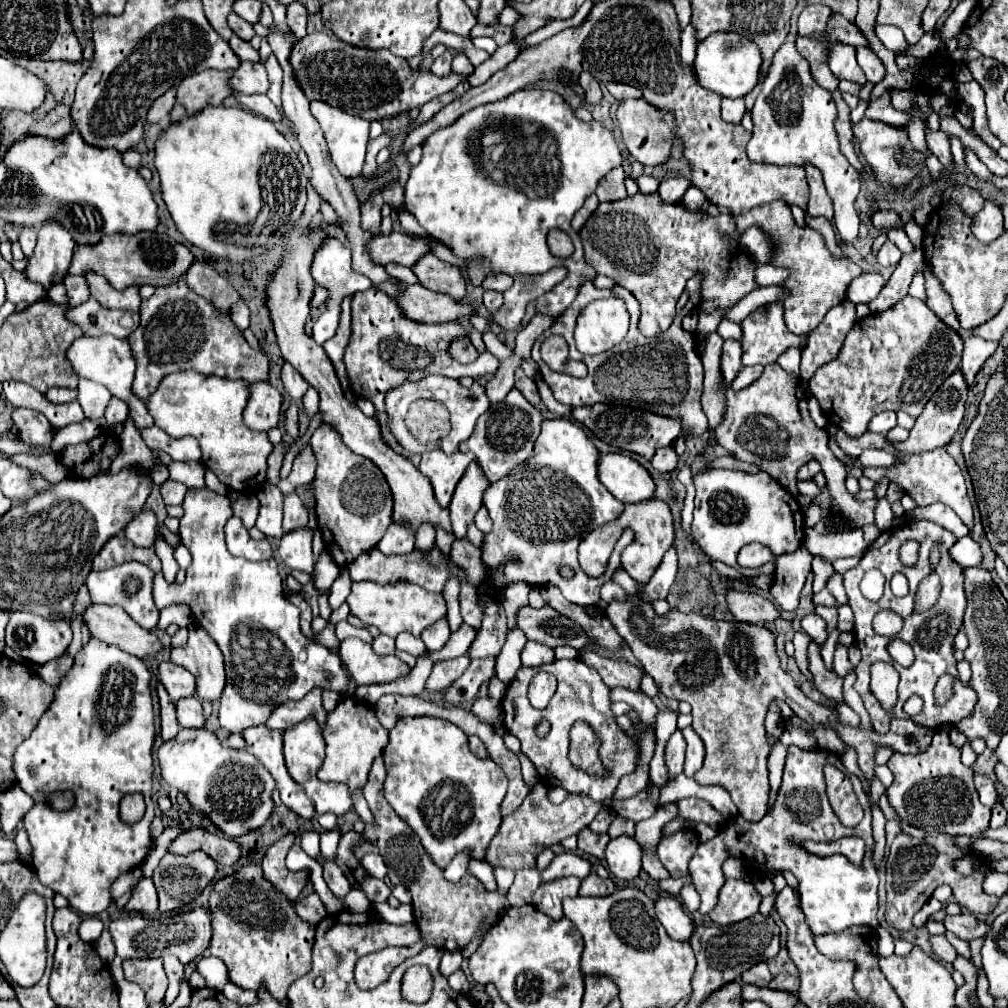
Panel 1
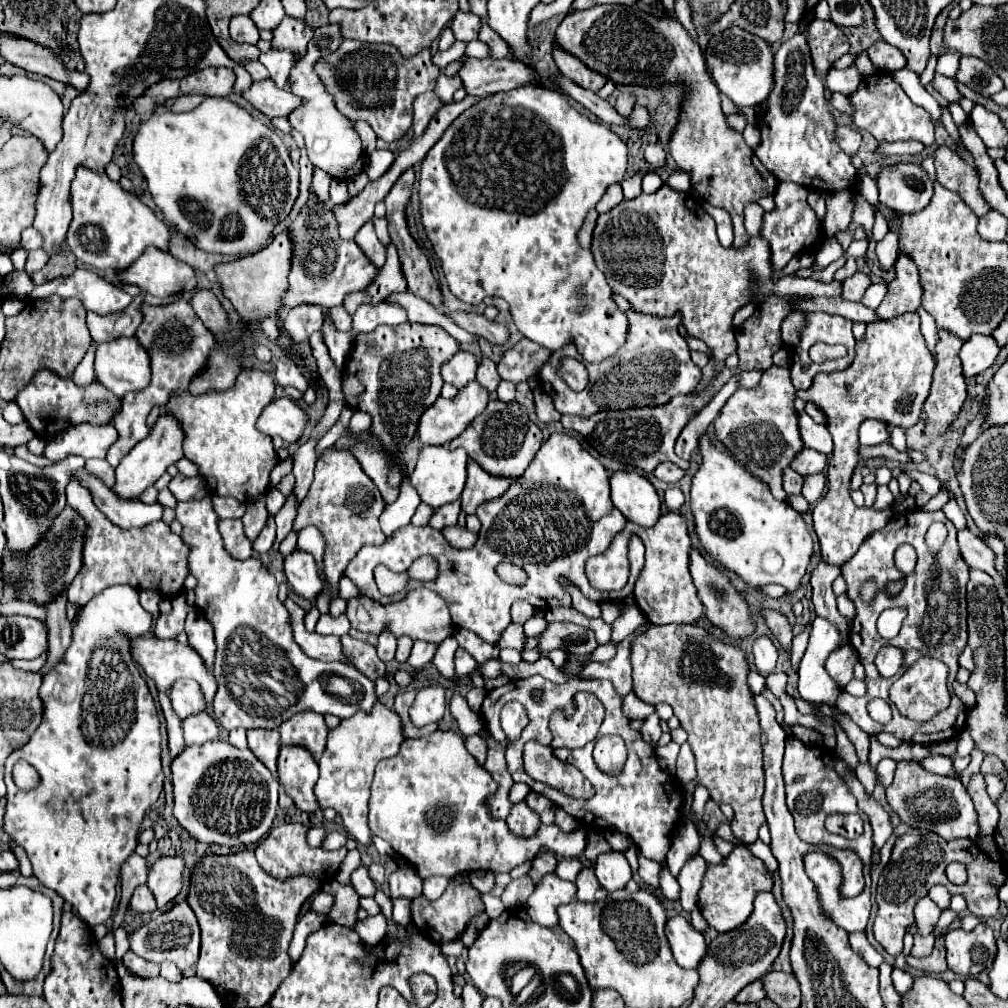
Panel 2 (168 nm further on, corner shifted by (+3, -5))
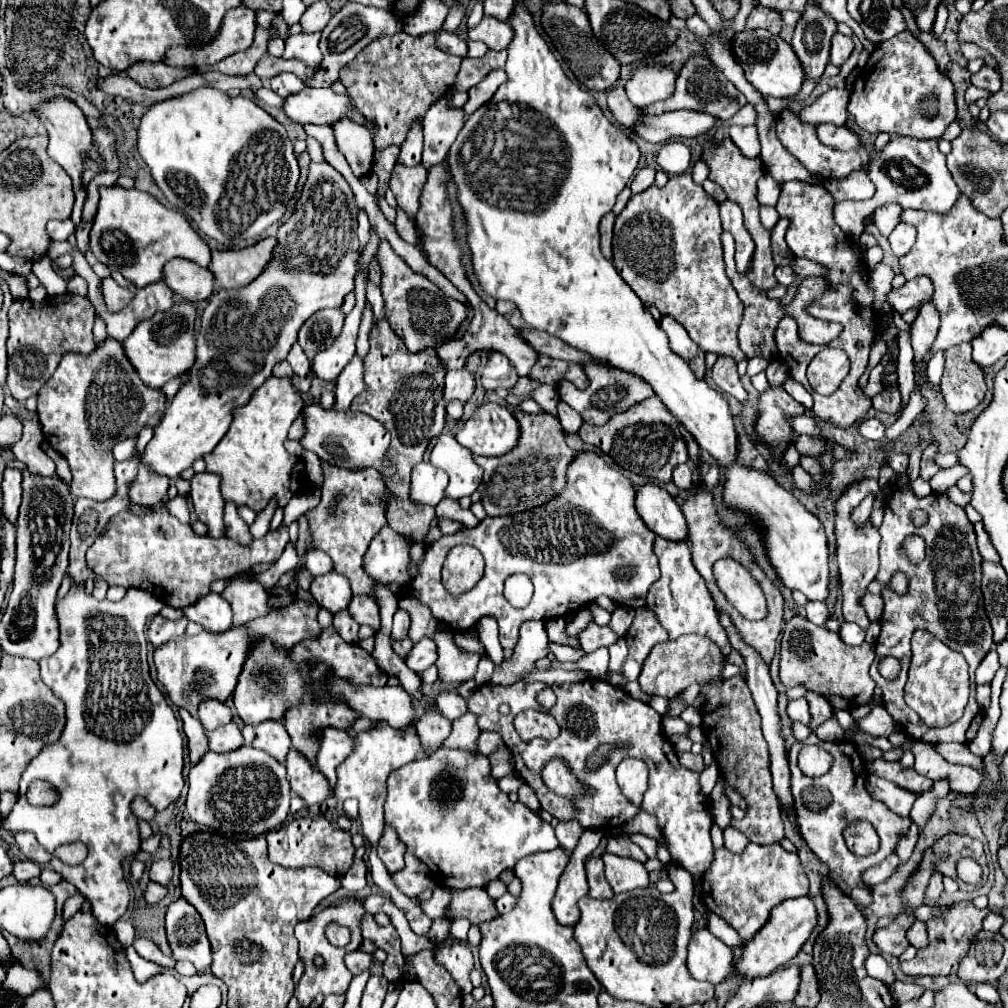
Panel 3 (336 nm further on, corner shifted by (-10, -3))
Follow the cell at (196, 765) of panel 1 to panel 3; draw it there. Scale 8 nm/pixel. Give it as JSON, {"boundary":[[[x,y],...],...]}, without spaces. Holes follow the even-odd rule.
{"boundary":[[[241,747],[231,753],[209,751],[197,765],[189,771],[189,795],[187,813],[193,821],[205,825],[213,831],[227,831],[239,837],[255,837],[283,825],[289,815],[289,781],[285,777],[285,765],[255,747]]]}

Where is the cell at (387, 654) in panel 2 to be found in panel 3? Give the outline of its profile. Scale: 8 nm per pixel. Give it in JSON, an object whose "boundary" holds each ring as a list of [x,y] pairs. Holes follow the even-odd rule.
{"boundary":[[[397,609],[395,617],[393,617],[393,639],[405,639],[407,637],[407,631],[409,631],[409,615],[407,611],[403,609]]]}

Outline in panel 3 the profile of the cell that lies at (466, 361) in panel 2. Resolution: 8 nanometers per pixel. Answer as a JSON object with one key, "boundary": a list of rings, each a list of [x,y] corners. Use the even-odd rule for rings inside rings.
{"boundary":[[[467,369],[449,371],[445,375],[445,387],[443,387],[445,401],[457,399],[461,403],[467,403],[471,399],[473,391],[475,391],[475,379]]]}

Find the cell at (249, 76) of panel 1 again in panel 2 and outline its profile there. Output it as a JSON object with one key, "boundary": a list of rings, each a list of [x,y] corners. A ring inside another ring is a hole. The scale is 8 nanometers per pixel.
{"boundary":[[[270,79],[254,81],[244,93],[240,93],[250,105],[254,105],[258,111],[262,111],[266,117],[286,117],[290,115],[298,105],[302,105],[302,99],[292,95],[290,91],[278,89],[272,85]]]}

